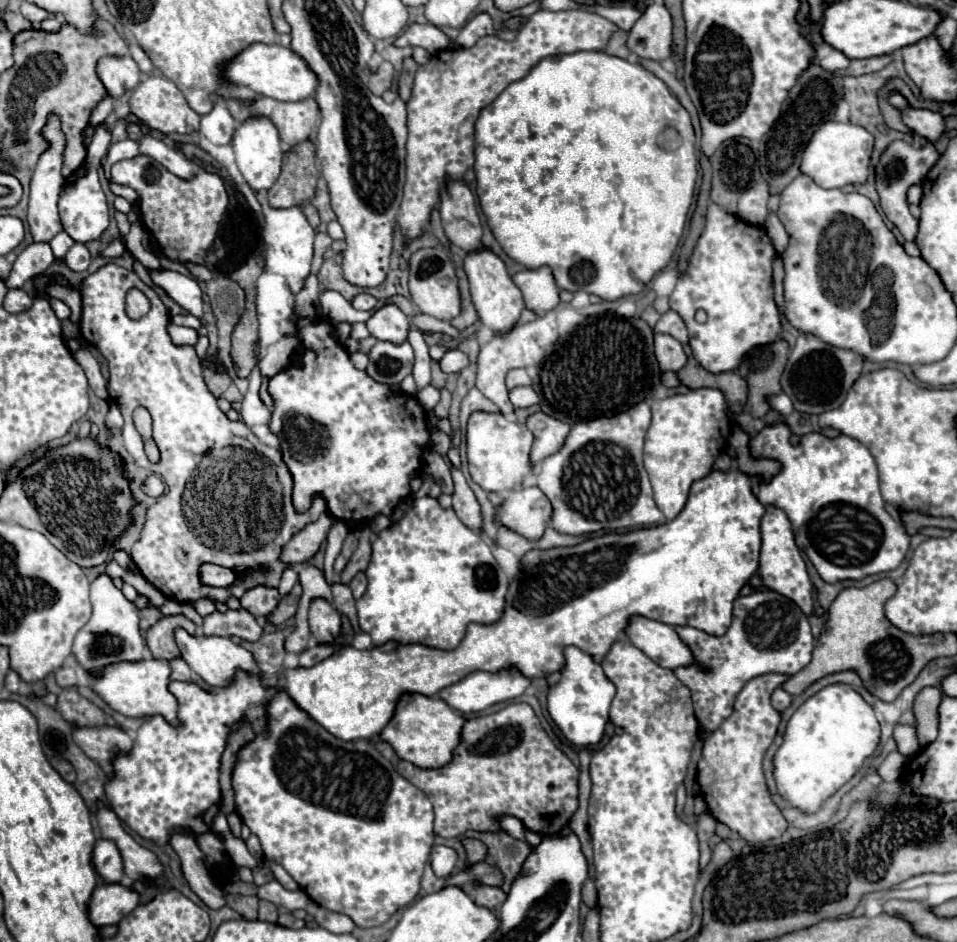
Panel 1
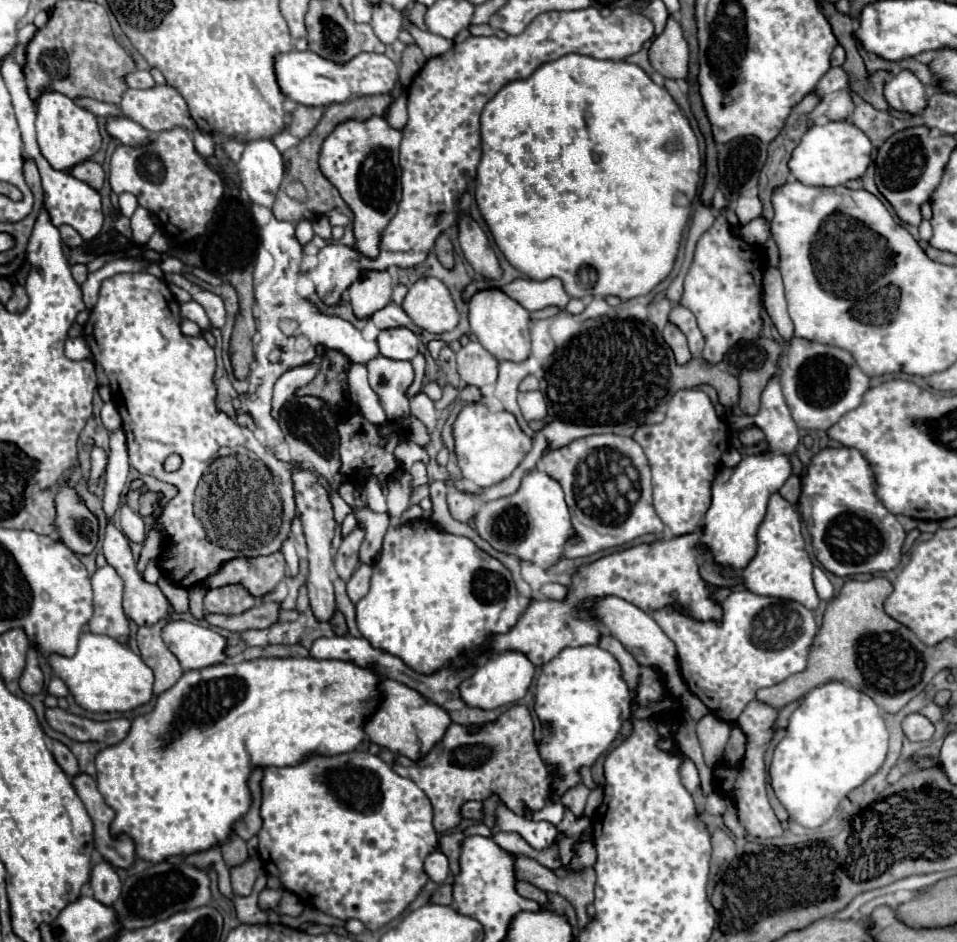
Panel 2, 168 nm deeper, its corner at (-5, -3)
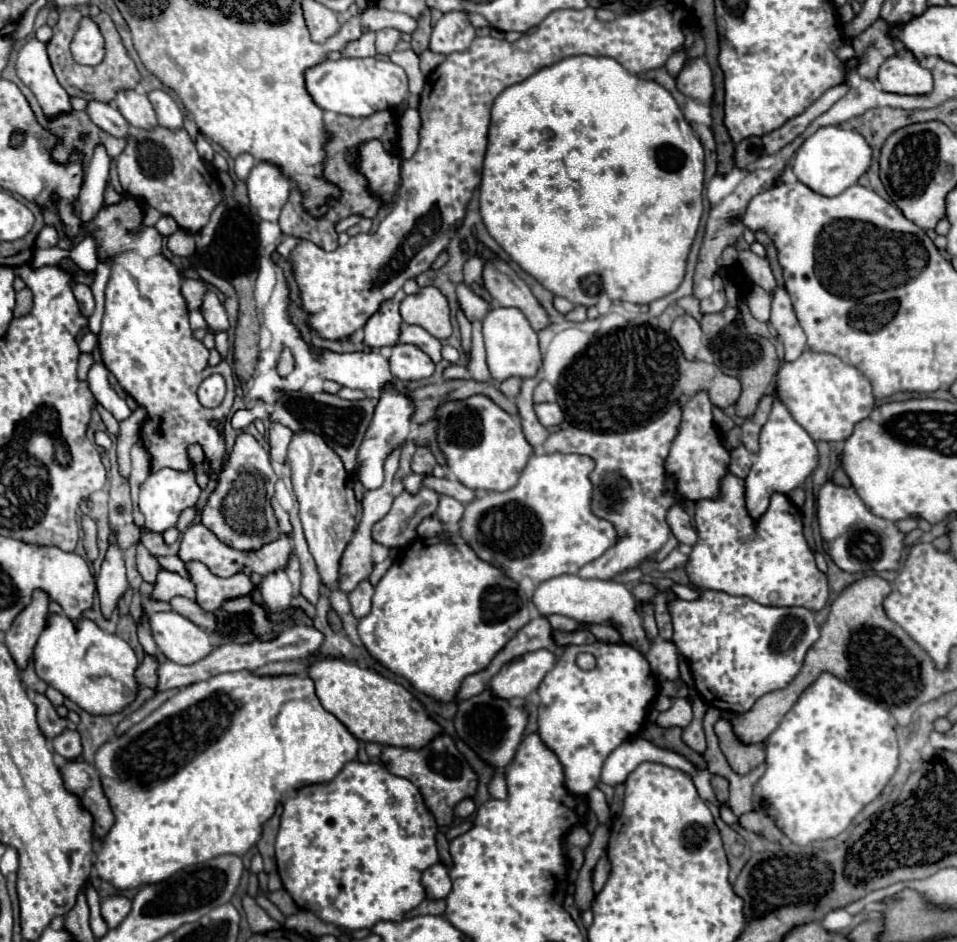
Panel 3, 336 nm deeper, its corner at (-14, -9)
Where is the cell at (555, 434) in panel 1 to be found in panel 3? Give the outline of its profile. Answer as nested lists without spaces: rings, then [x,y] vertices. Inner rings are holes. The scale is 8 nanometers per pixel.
[[[427,477],[425,479],[425,487],[435,489],[441,495],[449,495],[461,503],[471,503],[473,499],[477,499],[477,493],[465,485],[461,485],[457,479],[453,477],[443,477],[443,479],[435,479],[435,477]]]

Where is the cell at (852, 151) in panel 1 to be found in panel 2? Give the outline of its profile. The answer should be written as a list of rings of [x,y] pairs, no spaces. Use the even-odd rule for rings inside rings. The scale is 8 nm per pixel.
[[[830,121],[826,125],[816,125],[810,127],[810,131],[806,131],[802,143],[798,143],[798,147],[794,149],[788,167],[790,173],[804,185],[836,187],[864,175],[870,163],[870,151],[870,139],[862,131],[858,131],[858,127],[854,127],[848,121]]]

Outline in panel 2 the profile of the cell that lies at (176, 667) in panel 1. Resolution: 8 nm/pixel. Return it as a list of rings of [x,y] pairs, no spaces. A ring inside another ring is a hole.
[[[168,619],[158,621],[152,627],[140,627],[136,633],[136,643],[140,649],[142,661],[154,671],[154,693],[160,695],[170,689],[182,675],[178,659],[164,645],[160,631]]]

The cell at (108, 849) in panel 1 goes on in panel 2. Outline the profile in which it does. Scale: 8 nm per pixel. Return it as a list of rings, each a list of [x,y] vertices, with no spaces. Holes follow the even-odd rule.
[[[102,861],[92,869],[90,887],[94,891],[94,899],[100,901],[102,905],[110,907],[118,899],[122,883],[120,883],[116,871],[112,869],[112,865],[108,861]]]

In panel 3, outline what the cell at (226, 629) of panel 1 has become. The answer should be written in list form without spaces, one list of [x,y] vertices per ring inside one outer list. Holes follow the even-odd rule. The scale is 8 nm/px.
[[[187,563],[185,567],[191,573],[191,581],[197,585],[197,603],[205,611],[217,611],[225,601],[237,597],[253,597],[255,593],[255,583],[247,573],[237,573],[233,577],[221,579],[199,563]]]

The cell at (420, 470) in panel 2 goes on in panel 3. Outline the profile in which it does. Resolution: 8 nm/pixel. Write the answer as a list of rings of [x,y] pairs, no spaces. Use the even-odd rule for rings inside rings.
[[[419,445],[415,455],[413,455],[413,461],[411,461],[411,471],[429,475],[433,471],[435,463],[437,463],[437,459],[435,459],[433,451],[429,449],[429,445]]]

